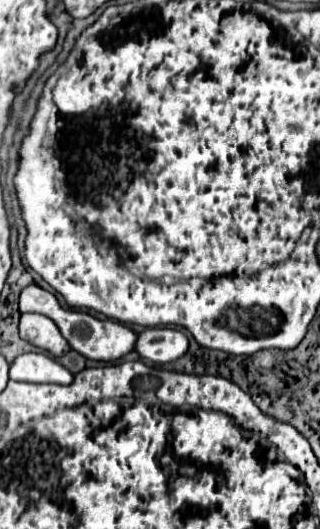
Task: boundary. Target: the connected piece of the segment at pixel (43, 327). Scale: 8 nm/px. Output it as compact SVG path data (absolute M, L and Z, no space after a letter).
M22 313L20 315L20 337L54 357L60 357L70 351L66 339L58 331L58 327L44 315L38 313Z

